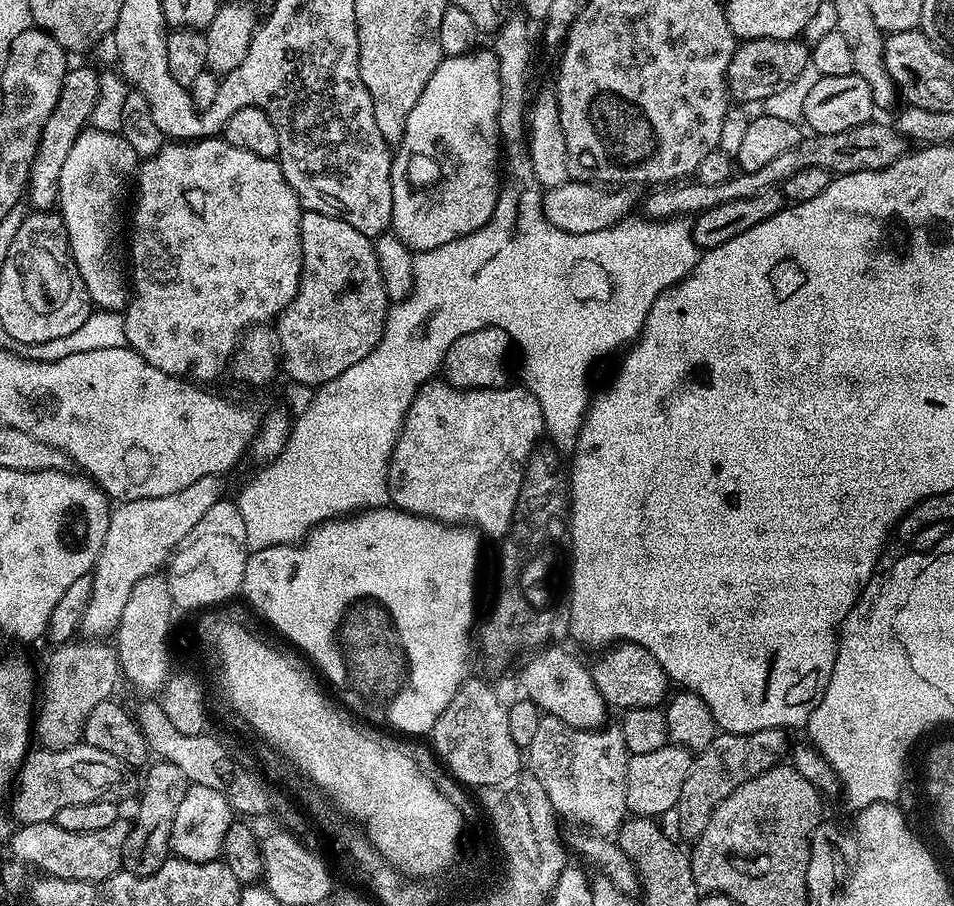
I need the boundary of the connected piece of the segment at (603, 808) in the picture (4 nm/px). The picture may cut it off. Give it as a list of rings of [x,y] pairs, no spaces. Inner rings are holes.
[[[541,715],[534,742],[526,750],[526,768],[546,790],[552,808],[557,817],[573,820],[576,825],[600,835],[613,835],[624,822],[628,811],[625,806],[626,770],[628,769],[628,751],[626,742],[622,742],[619,727],[601,726],[599,728],[575,728],[562,722],[562,718]]]

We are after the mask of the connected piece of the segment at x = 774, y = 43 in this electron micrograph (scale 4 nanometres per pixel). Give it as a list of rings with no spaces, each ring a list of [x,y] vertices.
[[[758,38],[741,40],[736,52],[730,58],[728,67],[728,95],[733,101],[756,100],[762,102],[770,94],[778,94],[798,78],[798,74],[810,65],[810,48],[803,39],[779,40],[778,38]]]

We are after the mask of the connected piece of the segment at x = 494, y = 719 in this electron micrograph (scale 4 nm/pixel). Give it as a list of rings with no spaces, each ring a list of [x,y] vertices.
[[[465,679],[459,690],[450,698],[450,706],[442,710],[438,722],[434,722],[430,733],[432,744],[436,747],[438,755],[444,759],[444,764],[464,784],[479,788],[480,786],[494,785],[503,787],[511,783],[522,768],[522,750],[514,742],[510,734],[510,722],[508,721],[508,709],[496,697],[496,692],[484,680]]]

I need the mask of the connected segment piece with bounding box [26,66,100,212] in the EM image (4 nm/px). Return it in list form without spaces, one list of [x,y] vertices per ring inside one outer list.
[[[69,67],[64,76],[62,90],[58,94],[58,102],[46,118],[46,126],[42,126],[40,141],[36,154],[32,159],[31,174],[28,176],[26,200],[38,212],[51,212],[57,207],[60,198],[60,179],[62,166],[70,155],[70,146],[78,138],[78,134],[89,127],[92,115],[96,112],[96,103],[100,100],[100,76],[92,68]]]

